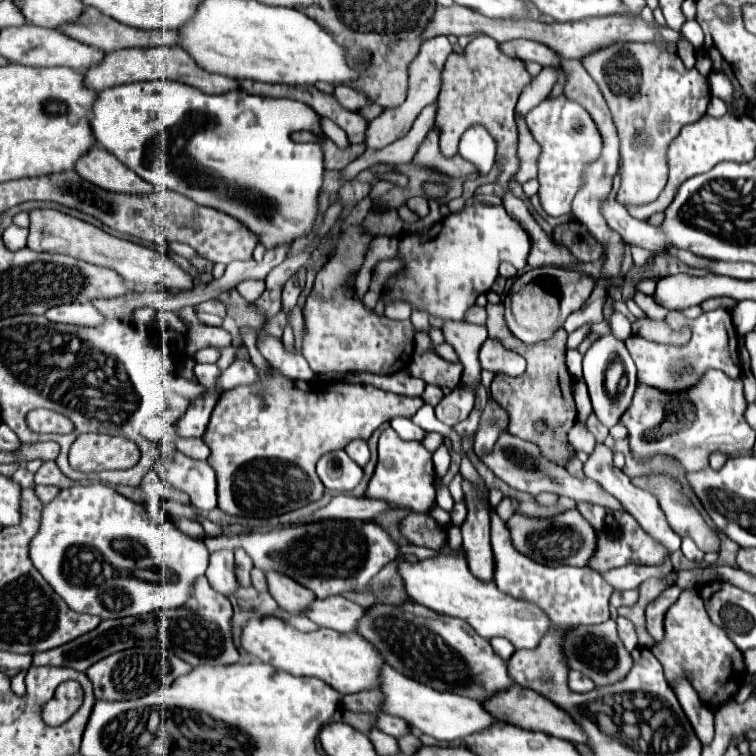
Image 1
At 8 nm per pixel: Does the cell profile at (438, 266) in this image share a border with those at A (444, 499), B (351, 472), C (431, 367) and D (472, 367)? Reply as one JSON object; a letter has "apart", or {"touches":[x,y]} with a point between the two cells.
{"A":"apart","B":"apart","C":"apart","D":{"touches":[453,320]}}

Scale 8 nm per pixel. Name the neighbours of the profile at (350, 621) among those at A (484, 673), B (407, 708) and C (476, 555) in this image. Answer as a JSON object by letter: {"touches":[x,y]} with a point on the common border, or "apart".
{"A":{"touches":[359,619]},"B":"apart","C":"apart"}

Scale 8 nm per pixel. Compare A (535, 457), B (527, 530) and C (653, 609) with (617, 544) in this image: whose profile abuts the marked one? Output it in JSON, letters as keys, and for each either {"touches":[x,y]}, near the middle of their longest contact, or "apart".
{"A":{"touches":[600,505]},"B":{"touches":[593,528]},"C":"apart"}

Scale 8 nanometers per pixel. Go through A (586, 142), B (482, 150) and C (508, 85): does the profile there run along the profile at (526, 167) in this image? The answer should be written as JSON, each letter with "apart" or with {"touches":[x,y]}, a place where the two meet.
{"A":{"touches":[537,142]},"B":"apart","C":{"touches":[517,146]}}

